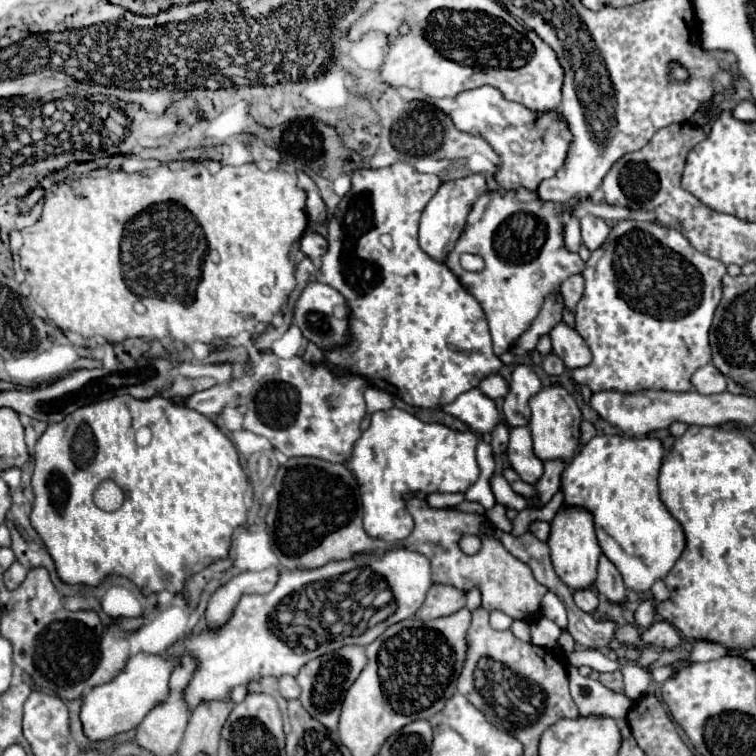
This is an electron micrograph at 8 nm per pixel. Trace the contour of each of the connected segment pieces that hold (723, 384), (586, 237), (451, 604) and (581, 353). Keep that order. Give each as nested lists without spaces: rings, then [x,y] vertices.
[[[711,363],[701,367],[693,377],[691,377],[695,391],[699,391],[701,395],[711,395],[711,393],[723,393],[727,389],[727,377],[721,375],[721,371],[717,371],[717,367],[713,367]]]
[[[583,215],[581,217],[581,235],[583,235],[583,243],[595,251],[609,235],[609,225],[593,215]]]
[[[433,585],[427,593],[425,603],[415,613],[415,619],[429,621],[437,617],[451,615],[465,607],[465,593],[451,585]]]
[[[563,321],[549,333],[553,343],[553,353],[565,363],[569,371],[577,367],[585,367],[591,363],[591,351],[587,343],[577,335],[575,329],[567,327]]]

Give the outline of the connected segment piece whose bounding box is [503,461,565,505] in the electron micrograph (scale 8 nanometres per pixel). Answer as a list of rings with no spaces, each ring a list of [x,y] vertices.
[[[545,461],[545,473],[539,479],[539,487],[521,483],[519,475],[513,469],[505,469],[503,477],[509,481],[509,485],[511,485],[511,489],[515,493],[519,493],[521,497],[525,497],[527,501],[539,499],[539,503],[545,505],[559,491],[559,479],[561,479],[561,471],[563,469],[565,469],[565,463],[563,461]]]

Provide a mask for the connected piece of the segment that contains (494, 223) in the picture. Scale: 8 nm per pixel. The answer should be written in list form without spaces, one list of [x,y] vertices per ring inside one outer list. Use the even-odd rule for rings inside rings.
[[[523,187],[521,191],[485,191],[473,205],[467,217],[465,229],[445,263],[459,277],[465,289],[481,303],[489,321],[495,355],[509,351],[511,345],[519,339],[519,335],[531,327],[547,295],[559,291],[561,283],[571,275],[583,273],[585,261],[579,257],[579,253],[571,253],[563,243],[563,223],[565,223],[565,211],[561,211],[561,203],[545,203],[543,199],[539,199],[535,191],[525,191]],[[461,253],[481,255],[485,261],[485,269],[481,273],[465,271],[459,265]]]

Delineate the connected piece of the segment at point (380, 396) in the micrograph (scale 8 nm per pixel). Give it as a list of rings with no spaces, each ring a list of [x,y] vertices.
[[[369,387],[365,391],[365,401],[367,401],[367,413],[361,421],[361,429],[365,431],[369,427],[369,417],[377,411],[385,411],[385,409],[391,409],[393,407],[393,397],[381,389],[375,389],[375,387]]]

